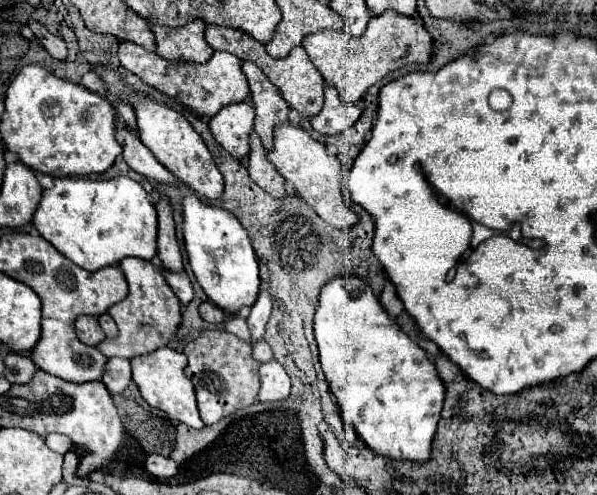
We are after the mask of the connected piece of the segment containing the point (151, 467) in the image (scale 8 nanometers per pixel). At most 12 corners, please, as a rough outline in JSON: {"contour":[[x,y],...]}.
{"contour":[[149,455],[145,467],[157,479],[179,471],[171,457]]}

